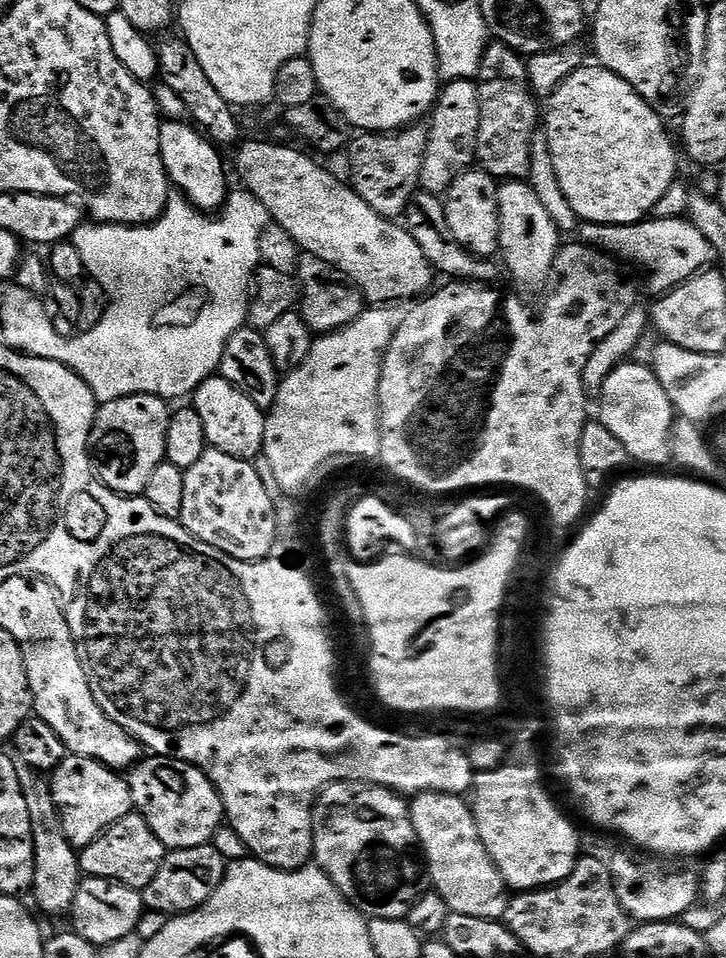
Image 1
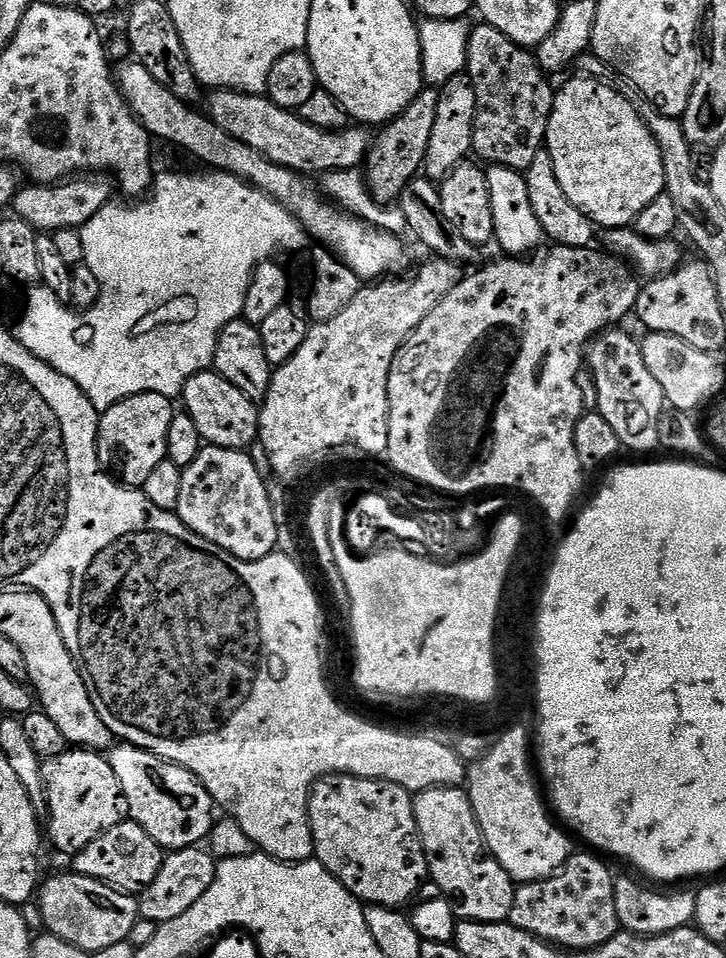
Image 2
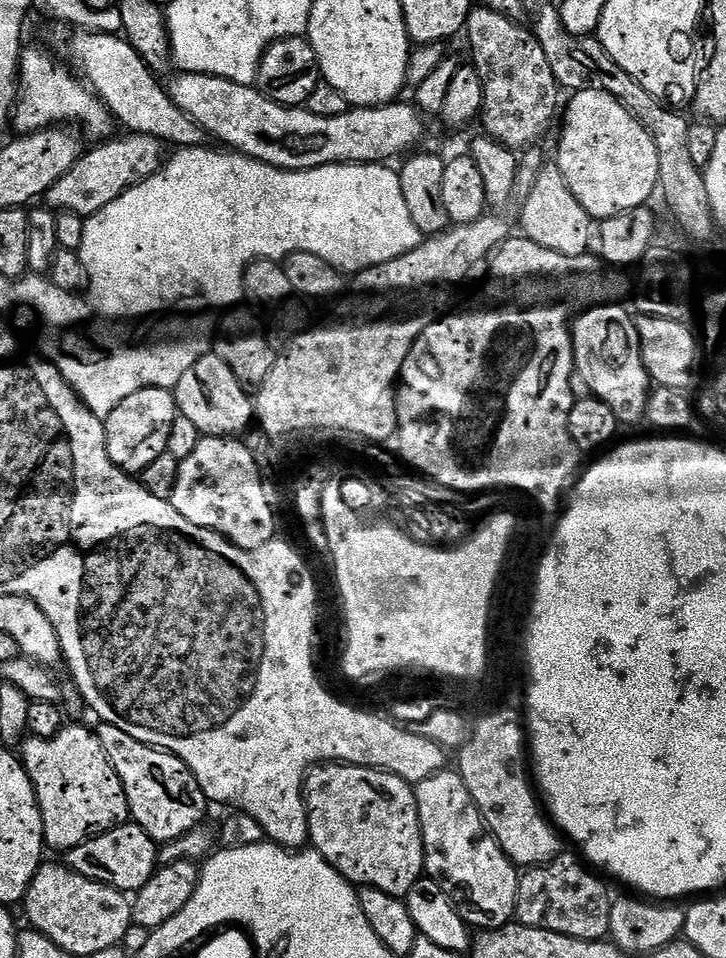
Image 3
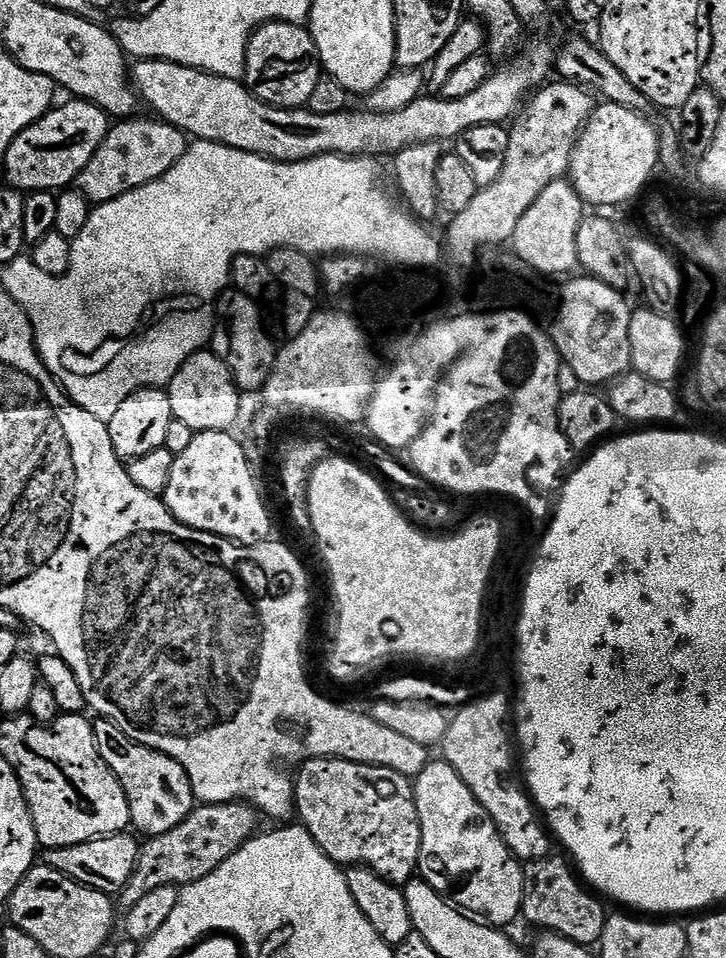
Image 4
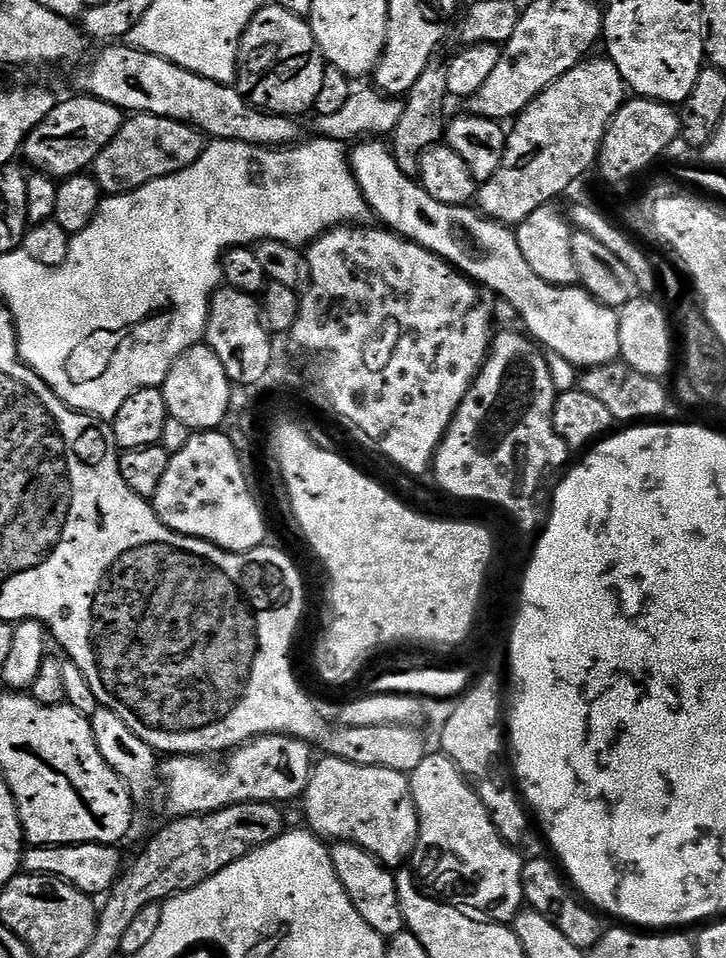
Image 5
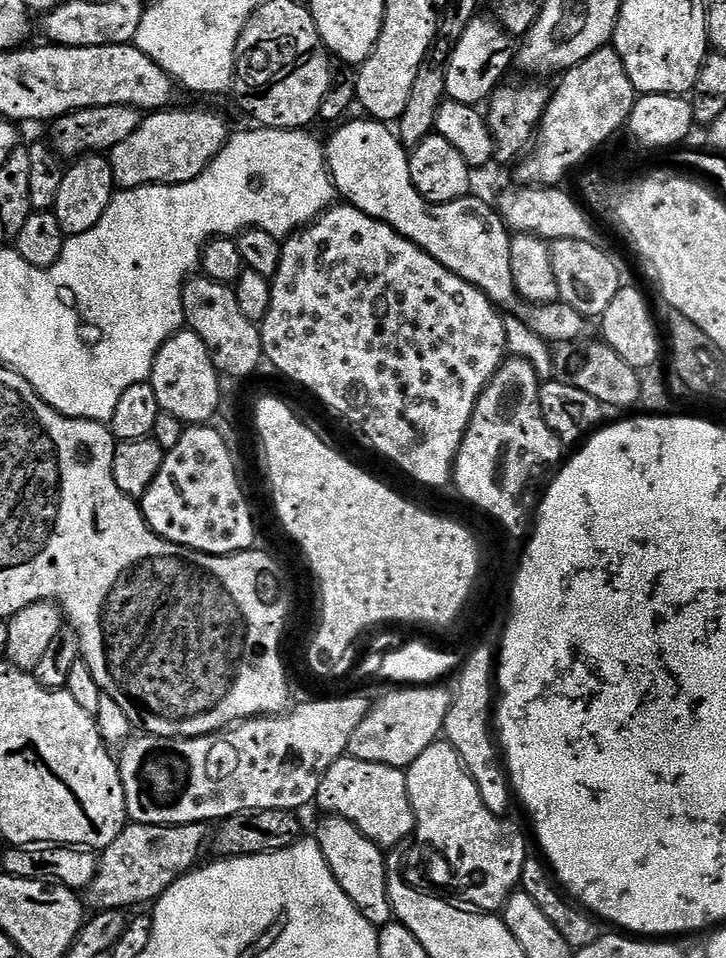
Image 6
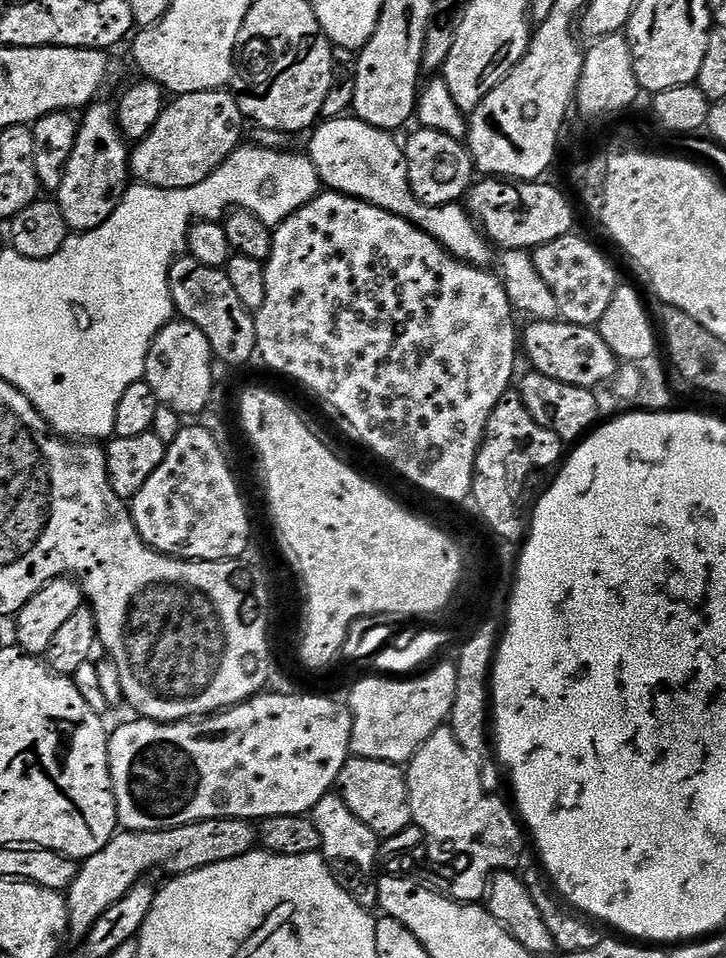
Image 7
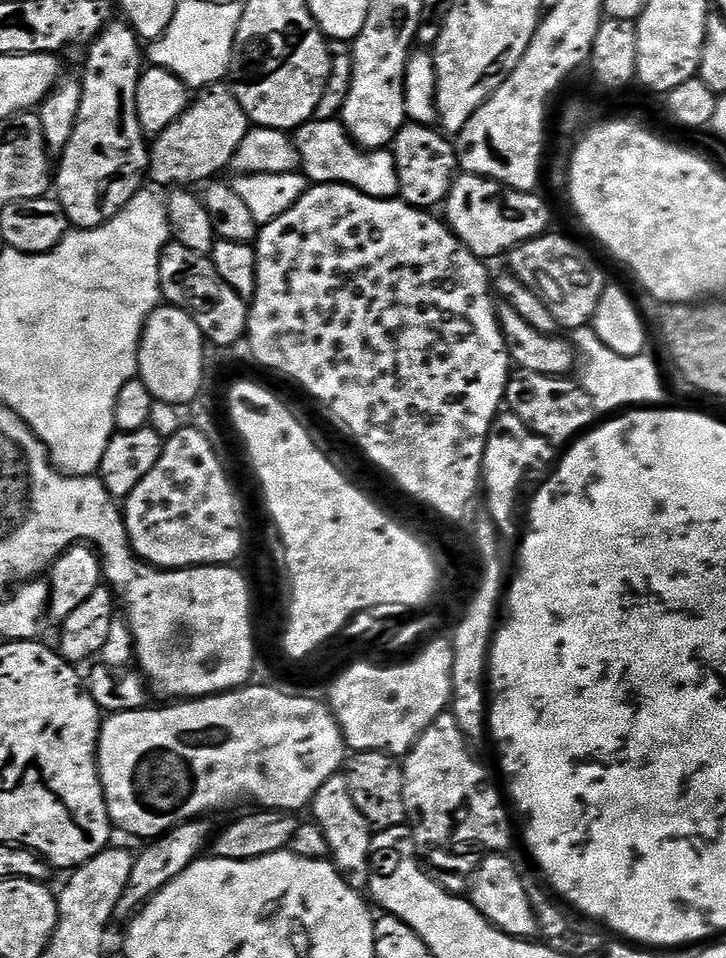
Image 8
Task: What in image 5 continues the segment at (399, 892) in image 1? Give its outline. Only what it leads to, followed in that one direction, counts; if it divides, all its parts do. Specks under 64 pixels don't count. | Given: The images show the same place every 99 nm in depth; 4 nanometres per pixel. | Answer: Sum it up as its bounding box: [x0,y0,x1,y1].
[302,754,420,870]

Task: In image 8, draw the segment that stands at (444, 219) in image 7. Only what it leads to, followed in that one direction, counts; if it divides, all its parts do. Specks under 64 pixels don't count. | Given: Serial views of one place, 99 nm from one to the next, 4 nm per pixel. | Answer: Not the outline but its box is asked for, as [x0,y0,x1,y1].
[294,119,399,200]

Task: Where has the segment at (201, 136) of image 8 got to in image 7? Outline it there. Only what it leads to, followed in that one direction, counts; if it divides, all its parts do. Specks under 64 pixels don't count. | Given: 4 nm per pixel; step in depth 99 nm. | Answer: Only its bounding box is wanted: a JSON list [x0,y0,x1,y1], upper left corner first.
[130,92,245,188]

